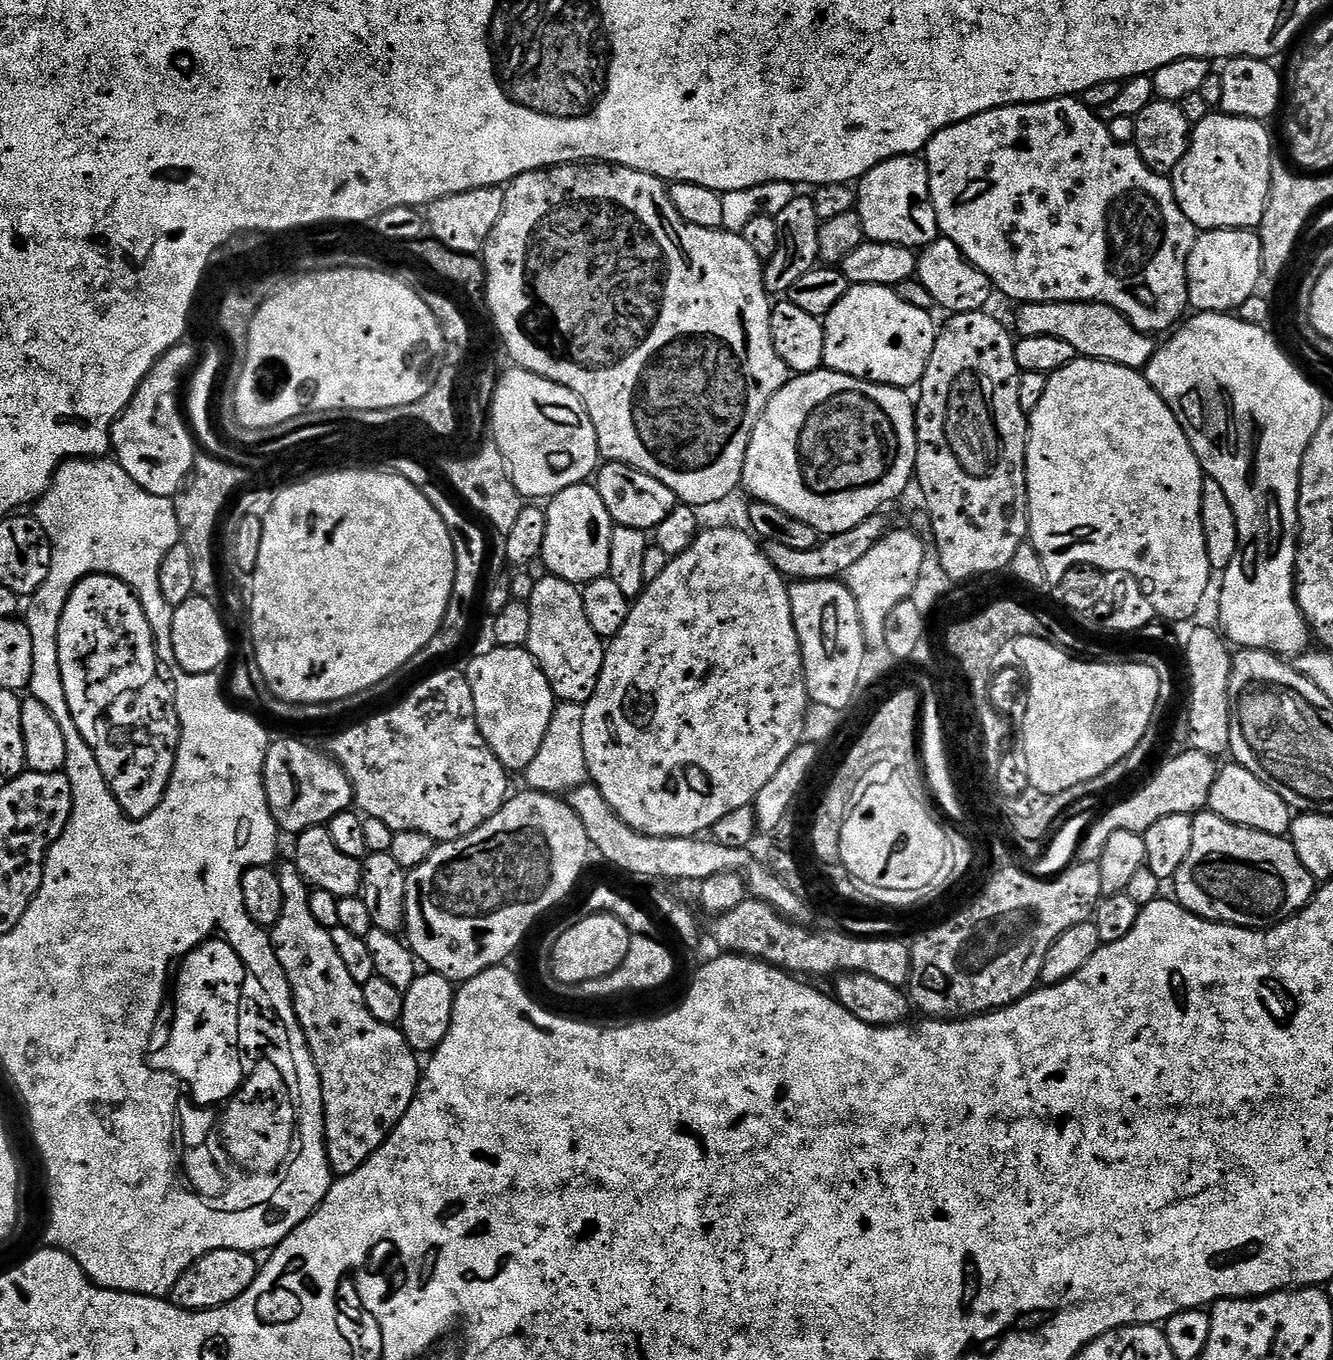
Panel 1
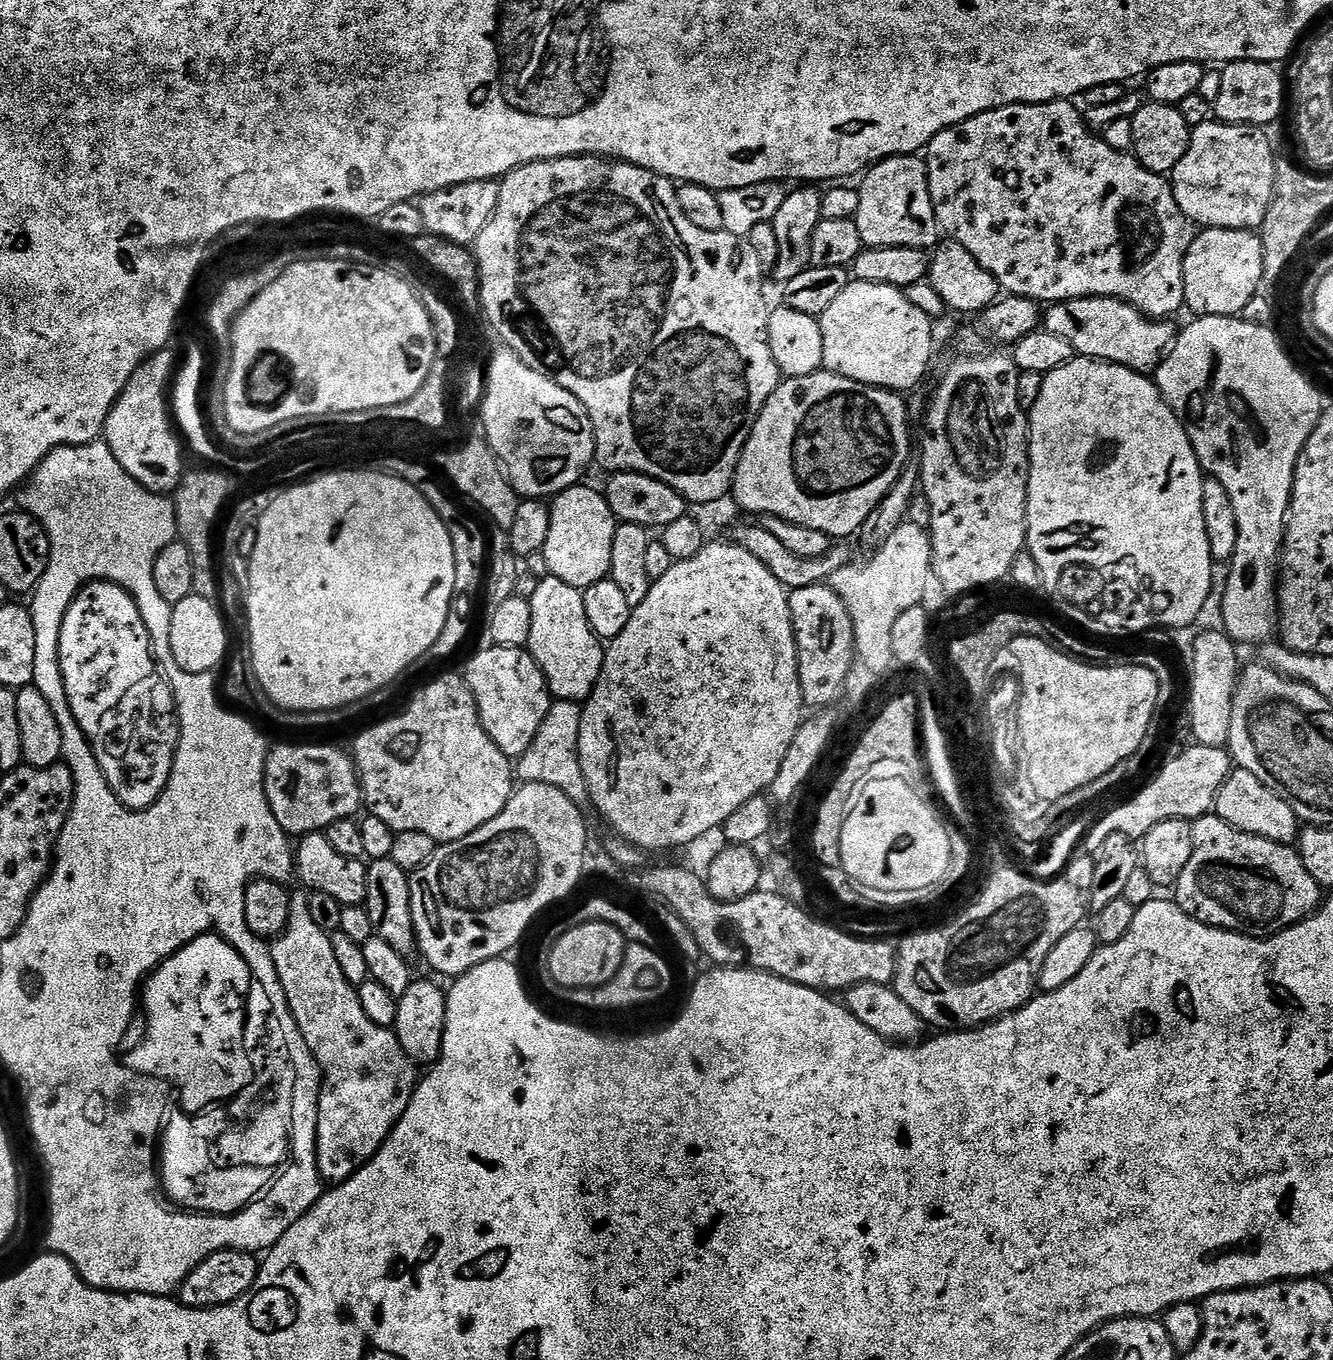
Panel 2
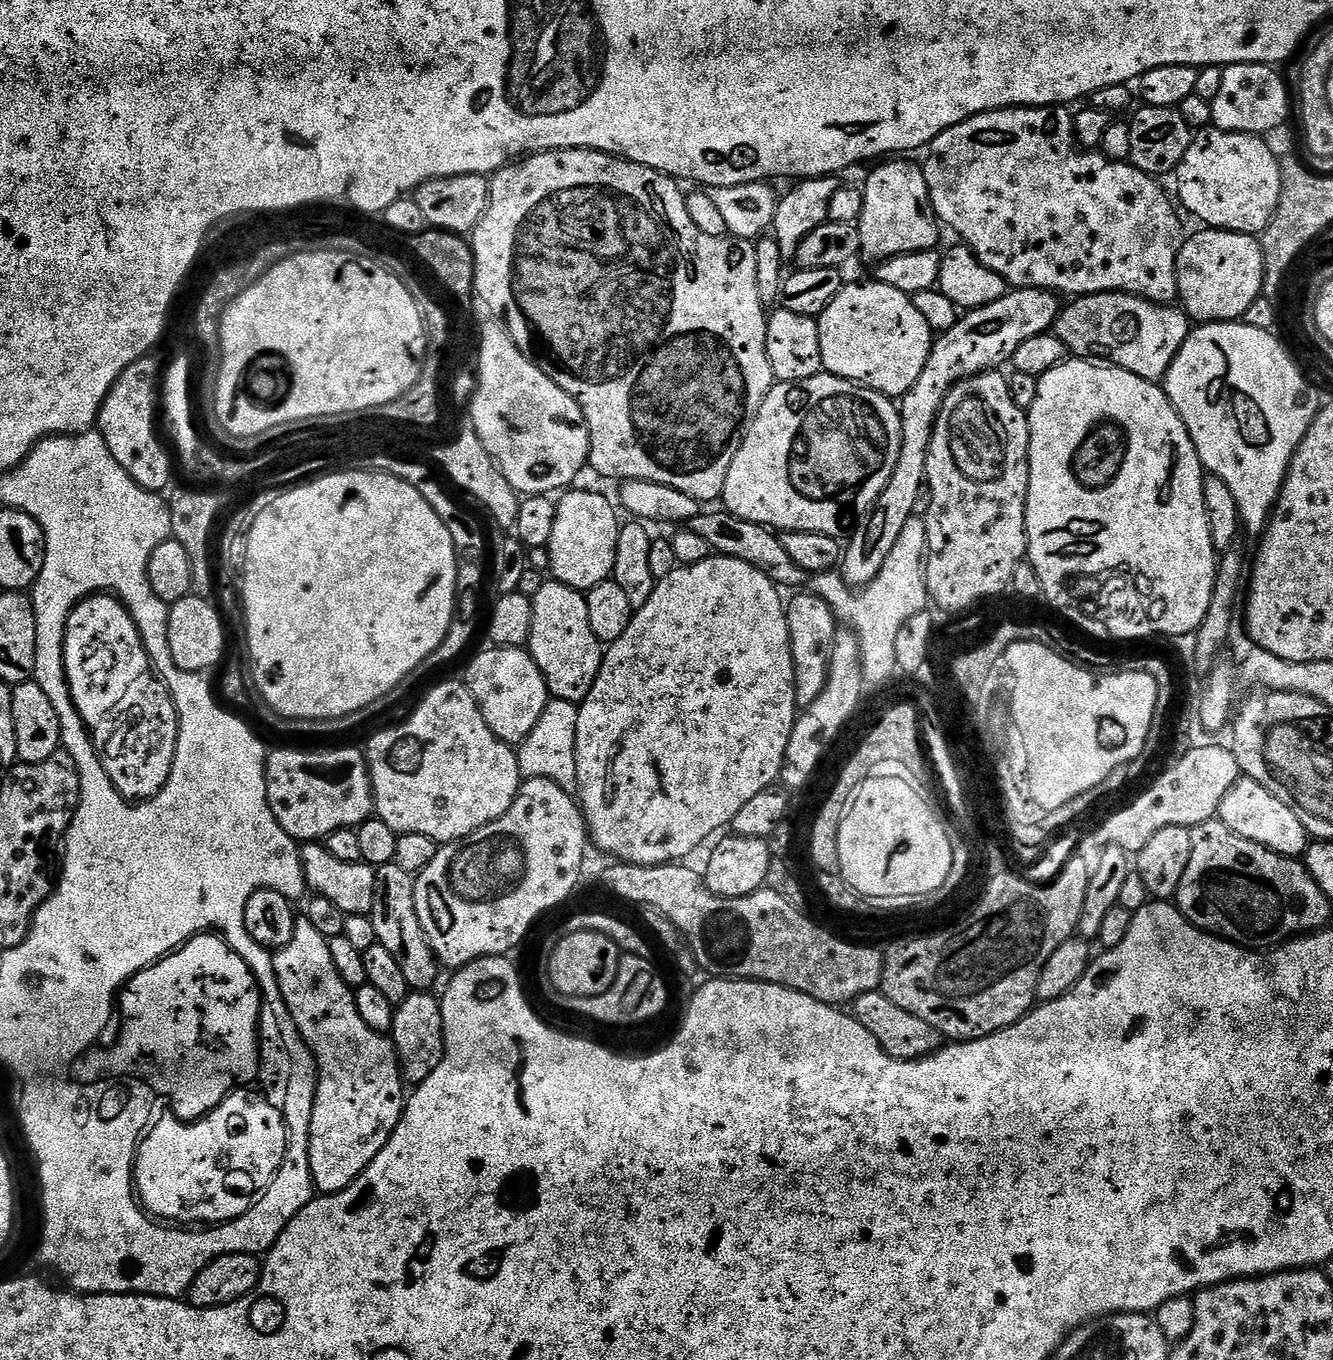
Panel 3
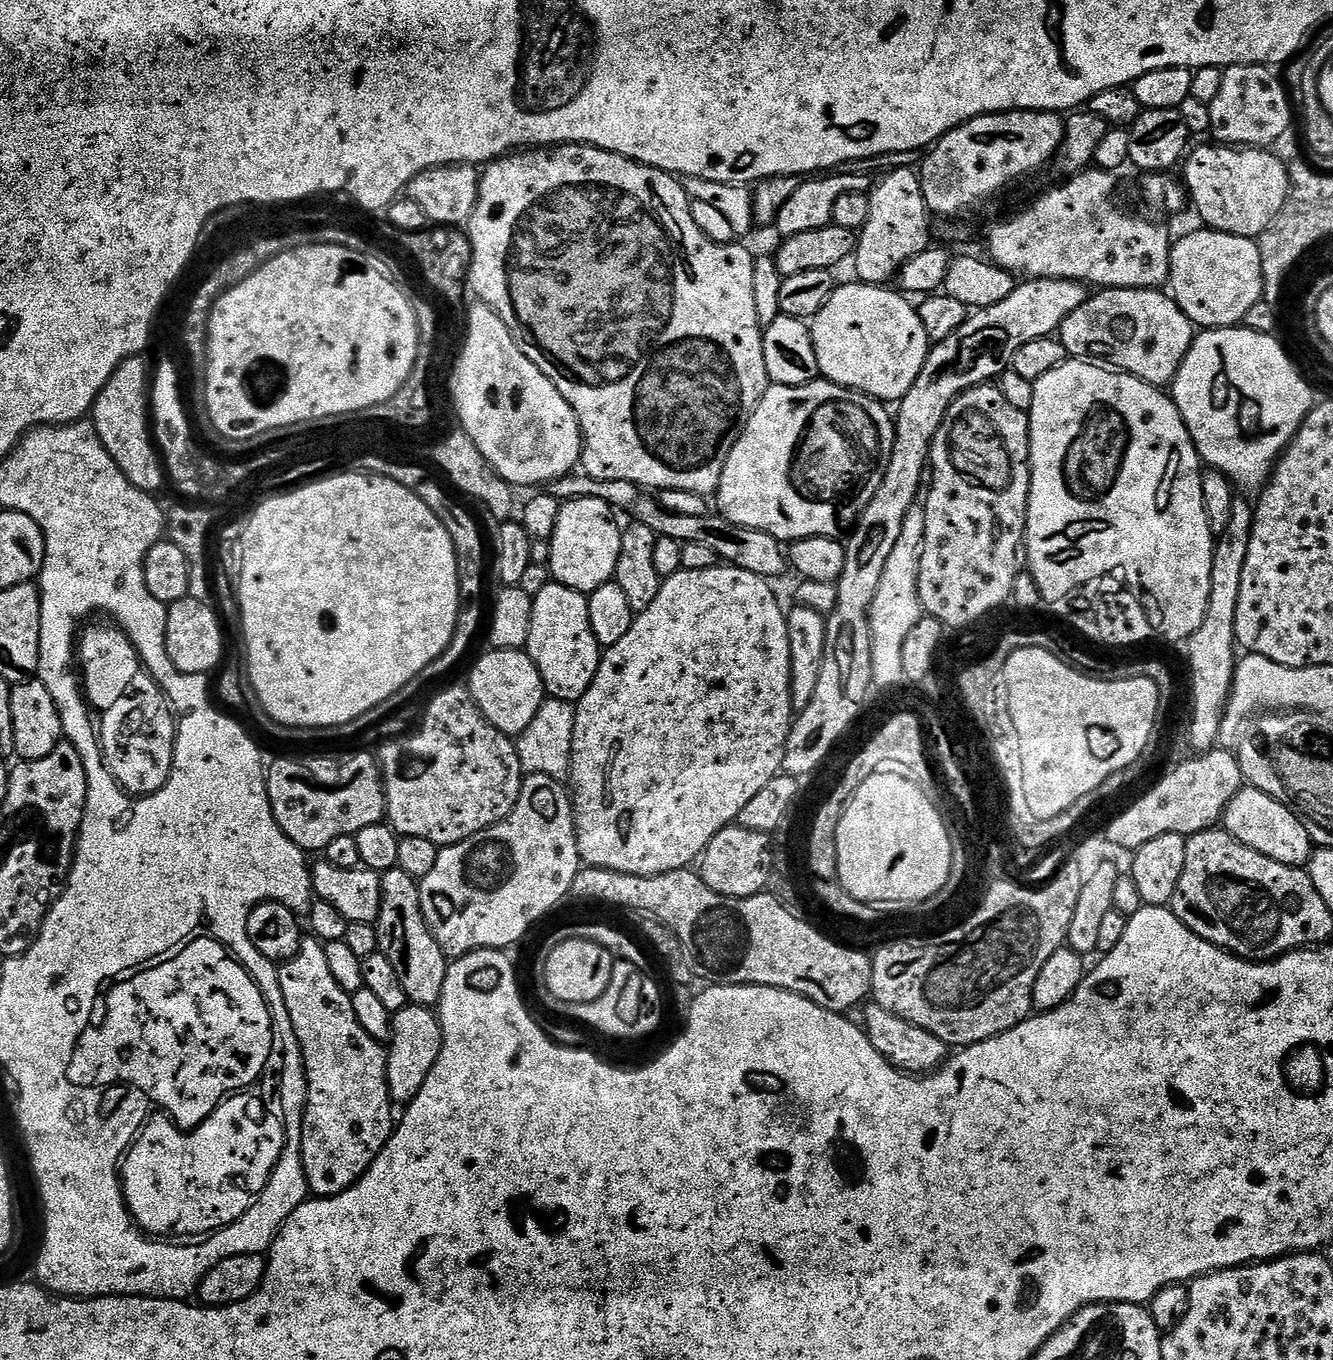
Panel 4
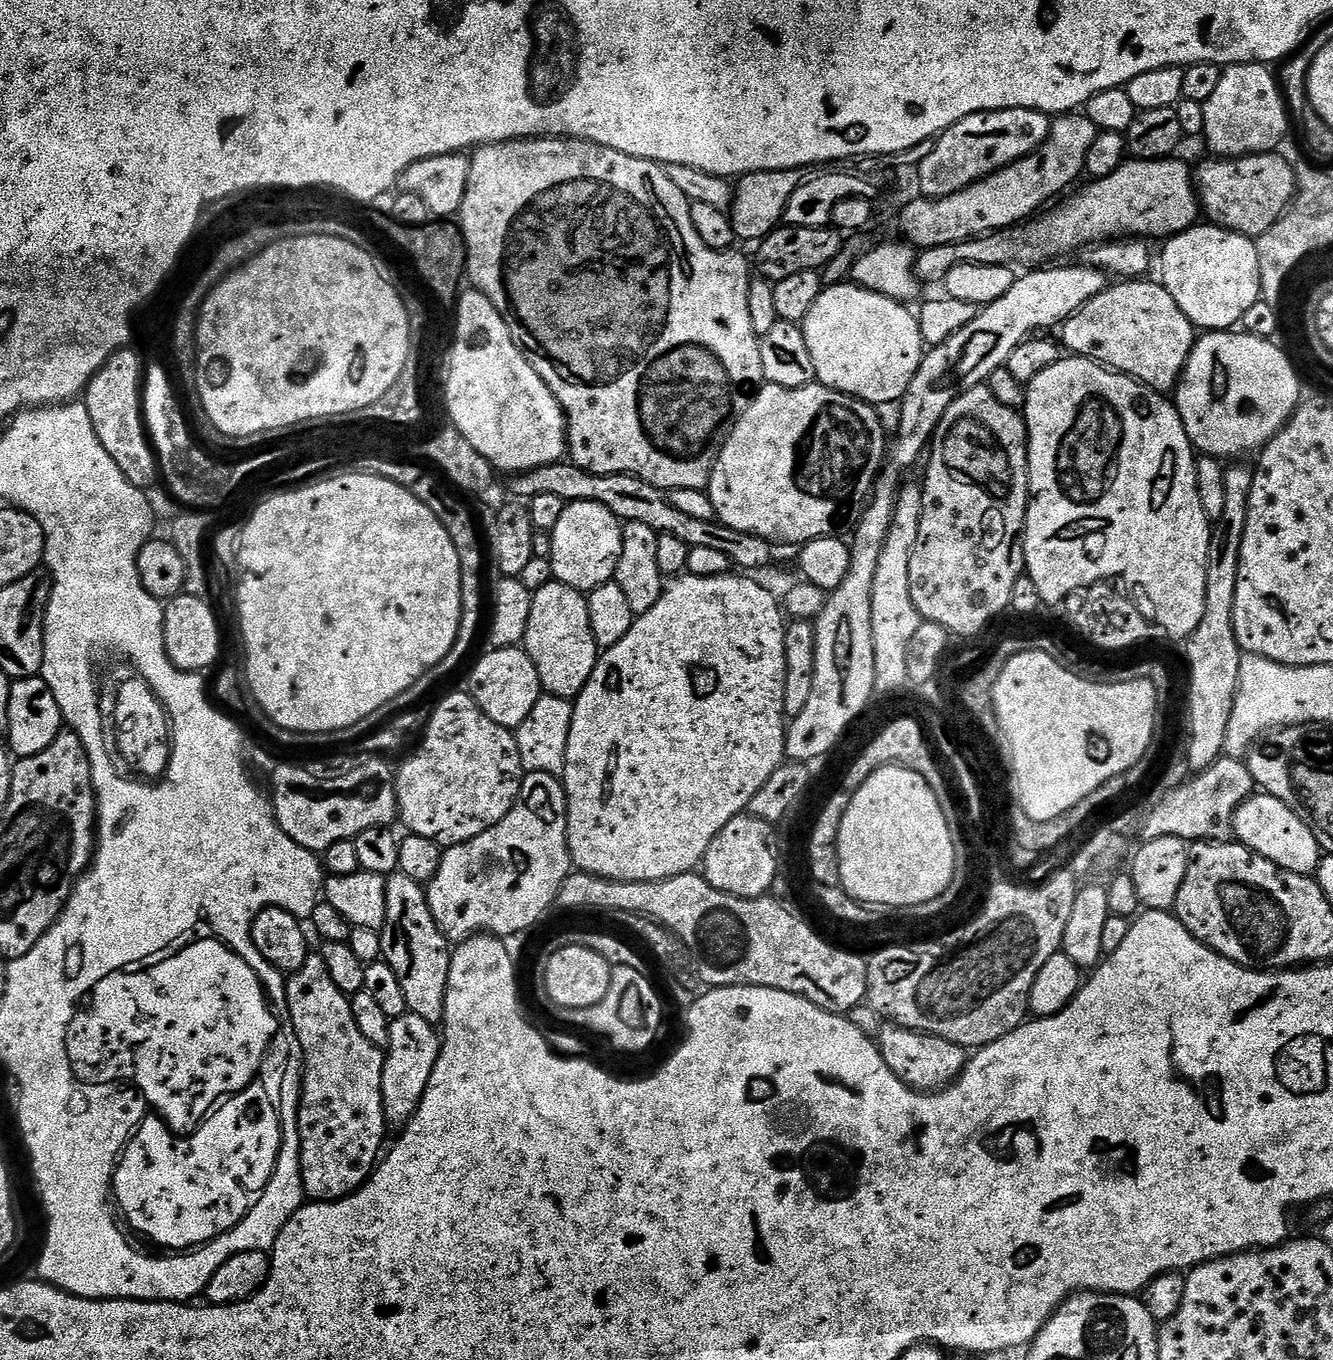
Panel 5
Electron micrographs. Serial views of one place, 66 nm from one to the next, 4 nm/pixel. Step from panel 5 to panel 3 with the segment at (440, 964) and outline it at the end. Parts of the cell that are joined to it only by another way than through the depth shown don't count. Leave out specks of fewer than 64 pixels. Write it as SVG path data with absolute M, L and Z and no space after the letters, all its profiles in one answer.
M394 862L384 864L381 868L376 869L374 890L376 897L371 918L374 922L376 943L386 946L386 950L394 954L399 968L402 969L402 975L406 977L409 989L431 989L433 987L431 984L436 980L438 961L426 938L426 930L422 930L422 922L418 922L413 873L402 870L402 866Z

